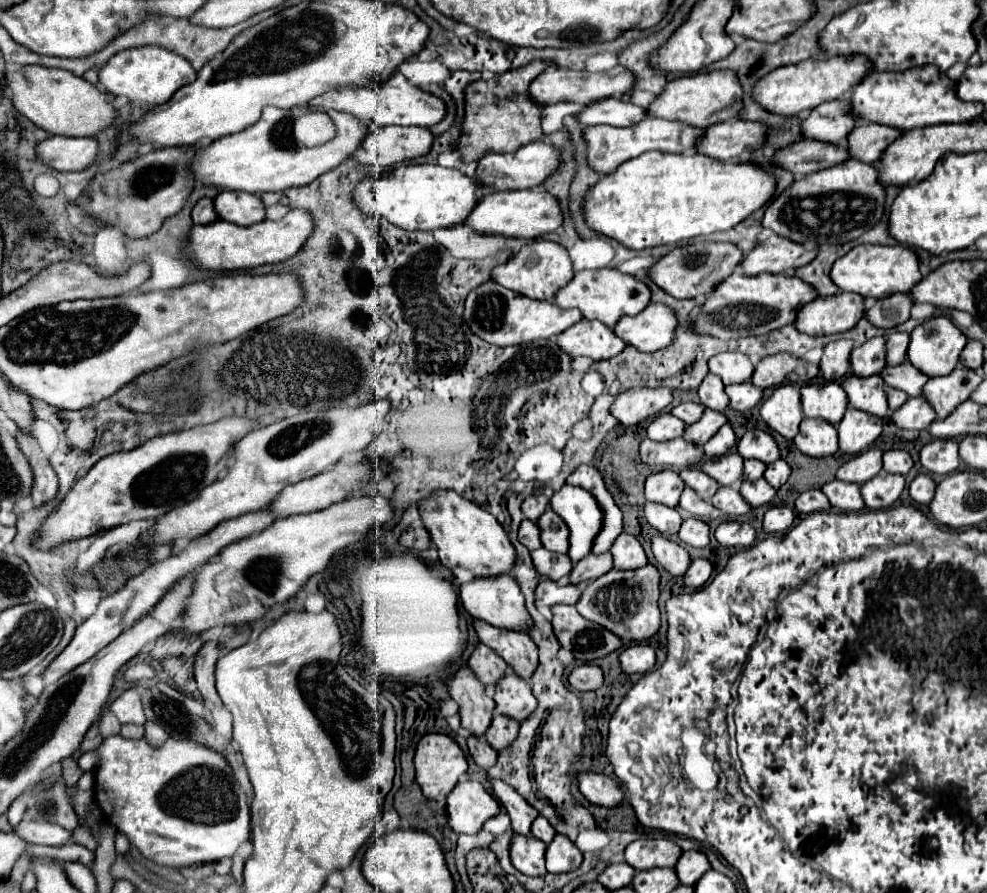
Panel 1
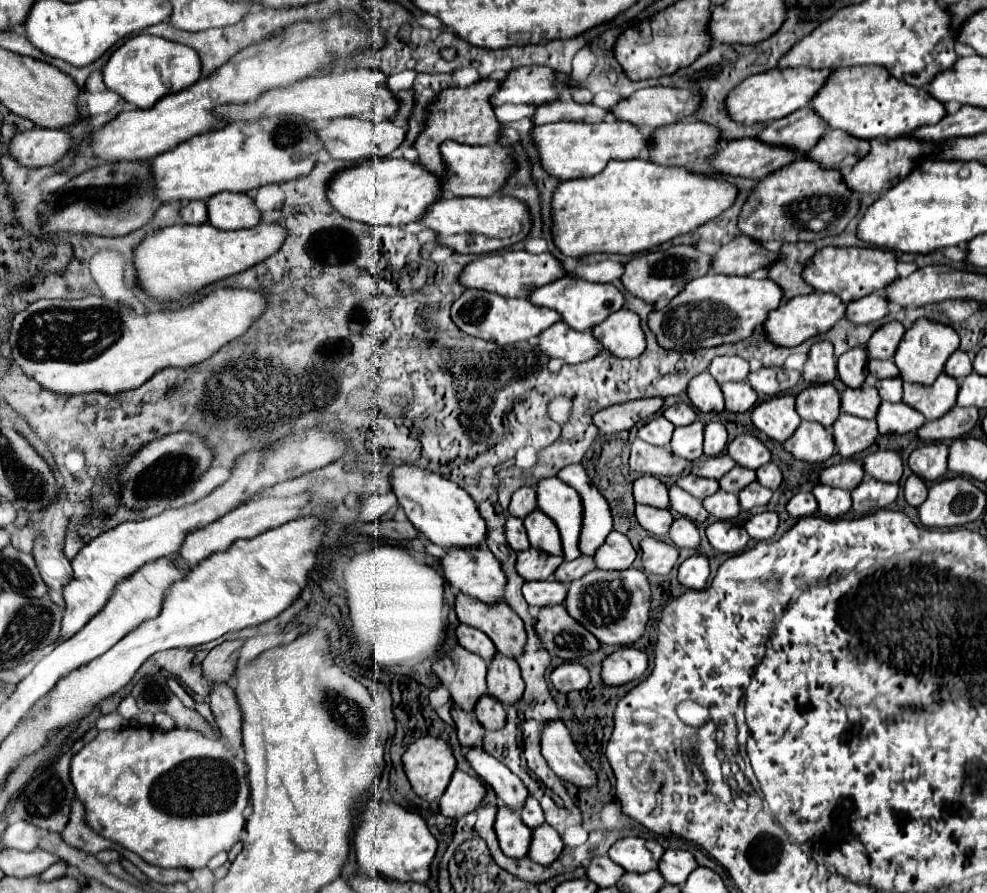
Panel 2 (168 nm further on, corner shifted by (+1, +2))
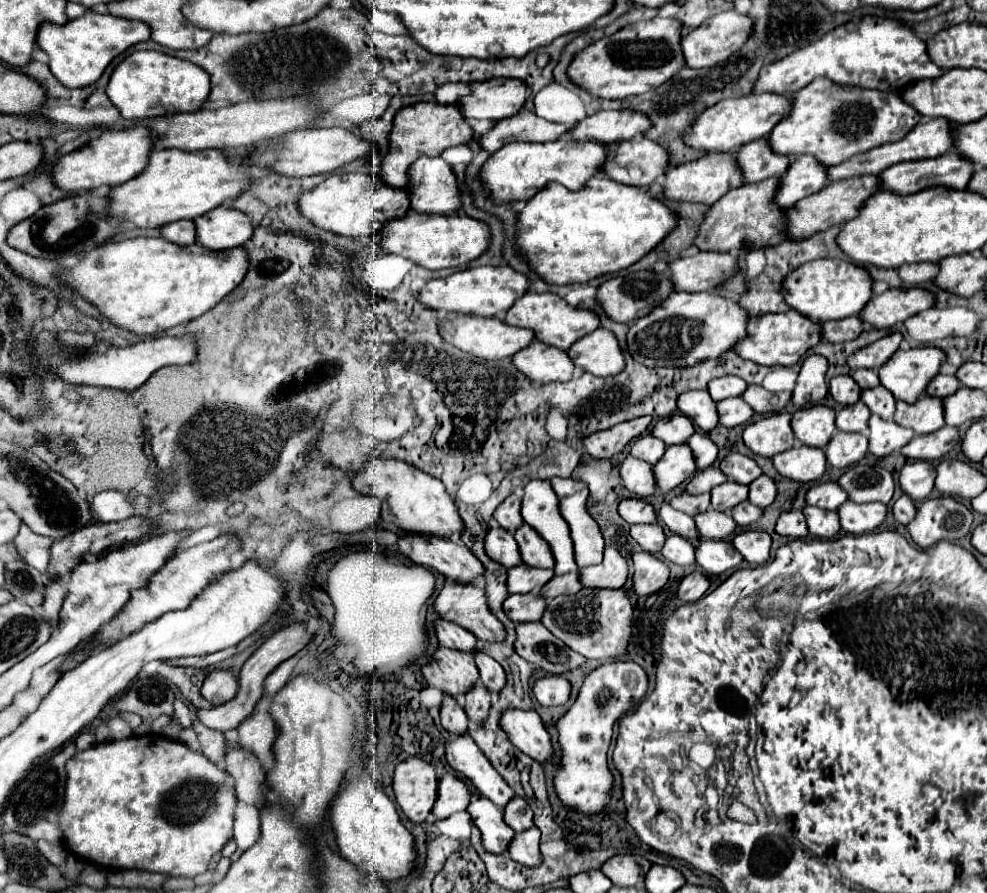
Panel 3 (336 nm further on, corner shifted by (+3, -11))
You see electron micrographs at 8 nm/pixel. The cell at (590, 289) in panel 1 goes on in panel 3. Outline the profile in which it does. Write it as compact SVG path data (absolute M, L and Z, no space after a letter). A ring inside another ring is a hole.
M527 293L527 295L523 295L521 299L517 299L513 303L513 307L503 317L503 323L531 329L535 333L537 341L567 351L575 341L579 341L579 337L583 337L583 335L587 335L587 333L591 333L591 331L595 331L599 327L599 317L593 311L569 307L565 303L565 299L561 299L555 293L543 293L543 295L539 295L539 293Z

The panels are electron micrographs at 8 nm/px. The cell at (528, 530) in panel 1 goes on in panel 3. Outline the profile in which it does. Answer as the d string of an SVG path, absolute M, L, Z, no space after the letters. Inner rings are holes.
M491 527L485 535L485 553L501 563L503 567L511 569L515 565L521 563L519 557L519 547L515 545L515 539L509 531L505 531L503 527Z

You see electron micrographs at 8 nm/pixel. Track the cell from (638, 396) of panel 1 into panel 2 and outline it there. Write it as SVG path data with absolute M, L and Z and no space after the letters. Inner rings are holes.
M641 398L633 402L621 402L607 406L593 416L593 422L597 424L599 432L613 434L629 430L637 424L637 420L647 420L653 414L657 414L663 406L663 398Z

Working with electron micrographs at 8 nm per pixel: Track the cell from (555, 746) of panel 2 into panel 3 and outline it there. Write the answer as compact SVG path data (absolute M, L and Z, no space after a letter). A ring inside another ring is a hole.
M507 709L501 715L499 725L507 733L509 741L531 759L543 763L551 757L553 749L549 733L545 731L539 715L533 709Z

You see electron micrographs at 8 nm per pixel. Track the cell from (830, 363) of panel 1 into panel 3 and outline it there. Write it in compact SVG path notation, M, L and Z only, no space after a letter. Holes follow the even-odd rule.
M809 355L799 371L797 385L793 391L793 405L811 407L817 405L827 395L827 359L819 355Z

